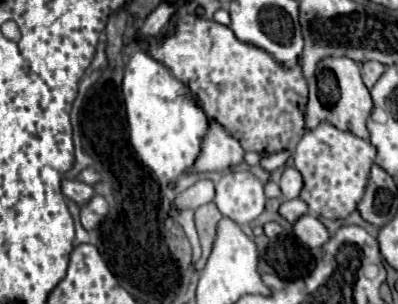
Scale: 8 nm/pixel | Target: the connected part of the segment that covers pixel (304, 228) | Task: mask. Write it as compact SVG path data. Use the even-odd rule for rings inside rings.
M302 215L294 225L292 231L296 233L296 237L310 249L316 249L320 245L324 245L324 241L328 241L328 231L326 227L318 221L316 215Z

